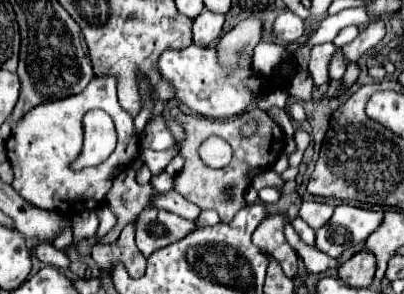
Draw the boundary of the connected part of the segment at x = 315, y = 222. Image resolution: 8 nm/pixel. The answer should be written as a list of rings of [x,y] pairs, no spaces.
[[[303,201],[301,211],[299,211],[299,217],[303,217],[305,223],[309,227],[313,227],[313,229],[323,227],[323,223],[327,223],[331,219],[331,215],[333,215],[333,207],[331,205],[315,203],[315,201],[311,201],[311,203]]]

